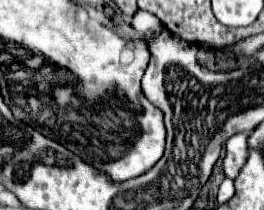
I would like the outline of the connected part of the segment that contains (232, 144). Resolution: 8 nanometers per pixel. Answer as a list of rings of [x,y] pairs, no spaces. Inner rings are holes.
[[[237,133],[229,137],[225,143],[225,157],[223,157],[223,171],[229,179],[235,179],[241,167],[247,161],[247,133]]]

